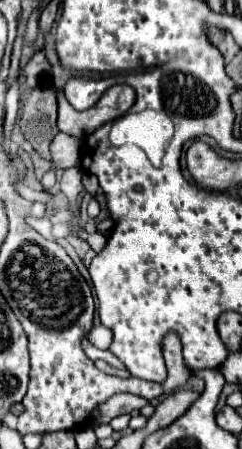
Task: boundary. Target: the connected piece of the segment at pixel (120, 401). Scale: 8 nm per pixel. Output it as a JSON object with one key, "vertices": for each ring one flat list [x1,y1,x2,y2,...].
{"vertices":[[115,394,113,398,109,398,103,406,99,406,99,410,95,410,95,418,91,424,99,424,99,422,109,422,111,418,119,416,119,414,129,414,133,410,141,410,143,406,147,406,149,402,141,396,135,394]]}

